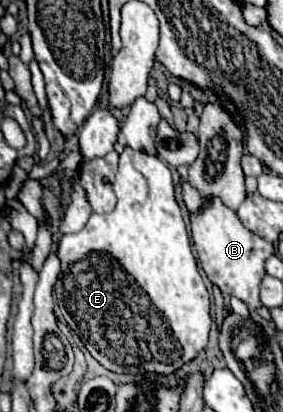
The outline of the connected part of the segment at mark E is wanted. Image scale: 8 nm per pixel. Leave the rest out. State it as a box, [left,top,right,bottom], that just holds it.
[54,148,210,376]

